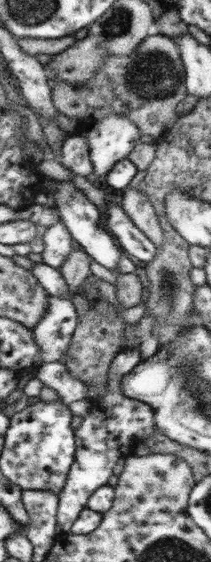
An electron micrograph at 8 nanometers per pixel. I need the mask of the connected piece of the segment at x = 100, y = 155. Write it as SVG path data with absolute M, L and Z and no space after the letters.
M108 114L95 123L85 132L94 165L90 178L107 174L116 162L128 158L141 136L128 116L122 114Z

